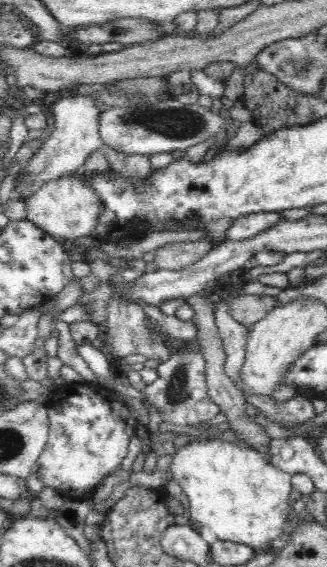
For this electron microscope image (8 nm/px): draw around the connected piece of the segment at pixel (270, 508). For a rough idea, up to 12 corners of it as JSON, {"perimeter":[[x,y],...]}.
{"perimeter":[[192,439],[170,473],[220,541],[271,550],[290,473],[235,441]]}

